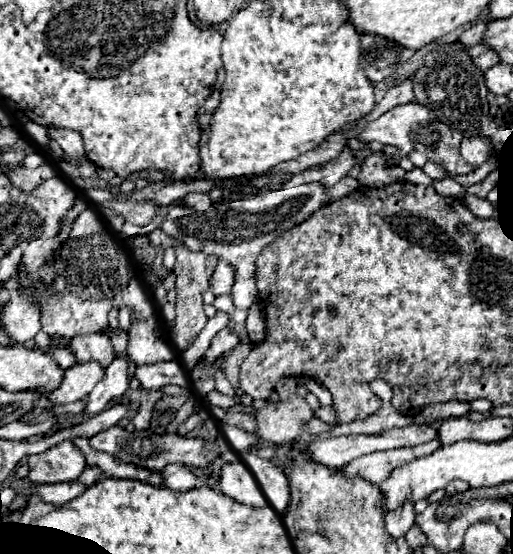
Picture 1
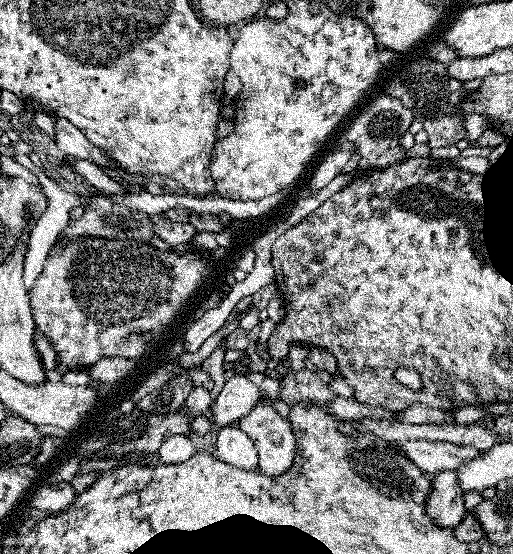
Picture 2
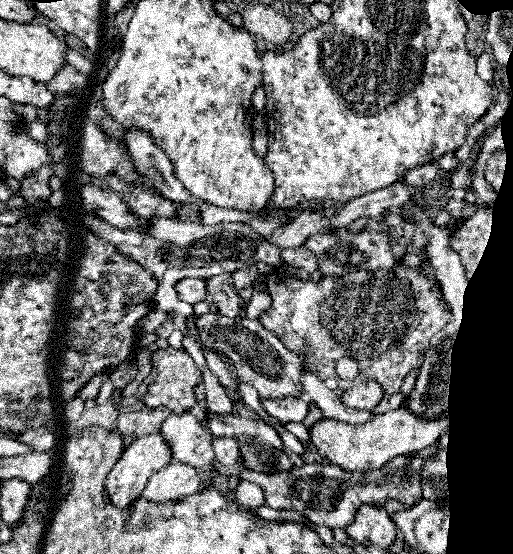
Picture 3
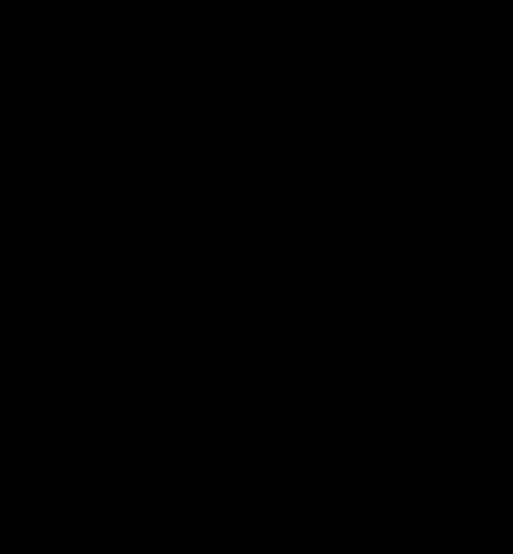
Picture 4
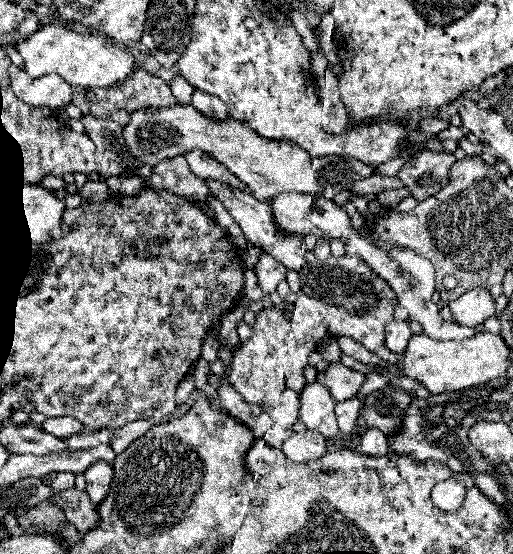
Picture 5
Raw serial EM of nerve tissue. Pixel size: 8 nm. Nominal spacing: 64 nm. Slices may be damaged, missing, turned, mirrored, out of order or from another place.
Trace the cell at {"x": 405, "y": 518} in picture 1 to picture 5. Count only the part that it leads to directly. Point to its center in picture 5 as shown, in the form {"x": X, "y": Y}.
{"x": 98, "y": 478}

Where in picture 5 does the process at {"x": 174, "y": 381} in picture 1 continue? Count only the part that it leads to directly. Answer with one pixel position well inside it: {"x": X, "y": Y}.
{"x": 398, "y": 332}

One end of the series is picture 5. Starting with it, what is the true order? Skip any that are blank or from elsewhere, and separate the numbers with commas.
5, 3, 2, 1

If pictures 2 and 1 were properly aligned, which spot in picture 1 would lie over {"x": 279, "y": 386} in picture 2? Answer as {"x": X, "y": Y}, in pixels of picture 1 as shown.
{"x": 265, "y": 423}

